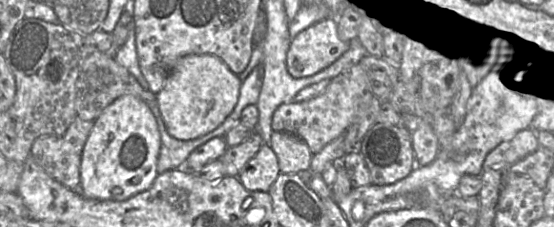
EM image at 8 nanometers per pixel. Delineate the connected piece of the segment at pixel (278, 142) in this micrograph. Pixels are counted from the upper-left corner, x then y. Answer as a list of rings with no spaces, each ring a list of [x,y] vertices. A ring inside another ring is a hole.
[[[273,130],[269,146],[278,158],[281,173],[298,174],[310,170],[313,153],[300,137]]]

